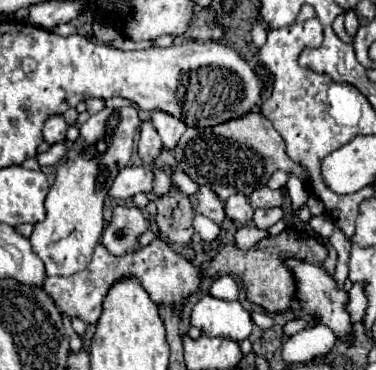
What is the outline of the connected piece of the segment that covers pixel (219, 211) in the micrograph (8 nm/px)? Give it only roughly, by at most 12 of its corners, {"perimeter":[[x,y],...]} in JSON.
{"perimeter":[[208,186],[188,196],[194,212],[216,224],[224,220],[222,200]]}

